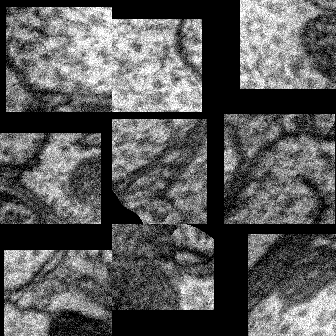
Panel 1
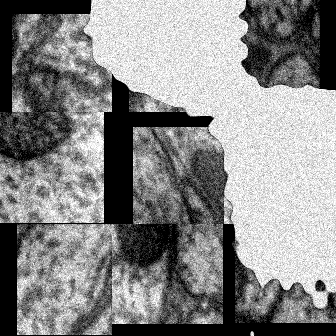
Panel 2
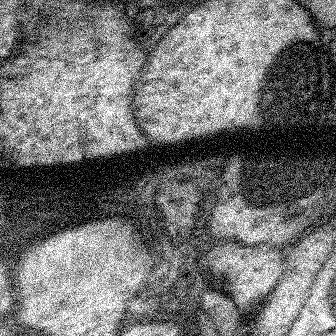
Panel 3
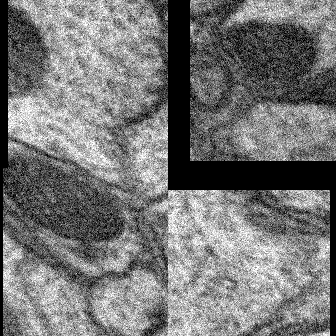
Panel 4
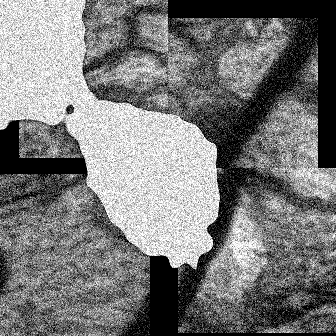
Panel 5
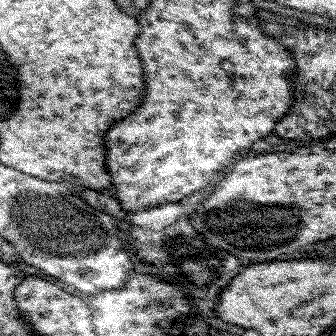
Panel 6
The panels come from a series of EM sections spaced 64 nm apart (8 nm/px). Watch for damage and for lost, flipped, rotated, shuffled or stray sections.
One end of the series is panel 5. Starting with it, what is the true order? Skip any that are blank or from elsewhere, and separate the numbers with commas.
5, 2, 6, 4, 3, 1

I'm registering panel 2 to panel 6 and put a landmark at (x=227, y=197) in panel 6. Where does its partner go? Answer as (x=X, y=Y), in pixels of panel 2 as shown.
(x=107, y=325)

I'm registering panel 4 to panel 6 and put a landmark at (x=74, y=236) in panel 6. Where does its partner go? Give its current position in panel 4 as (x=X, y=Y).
(x=84, y=218)

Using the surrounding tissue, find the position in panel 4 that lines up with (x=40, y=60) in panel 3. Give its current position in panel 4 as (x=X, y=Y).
(x=238, y=205)

